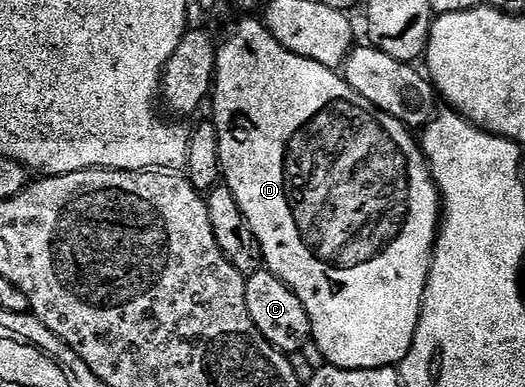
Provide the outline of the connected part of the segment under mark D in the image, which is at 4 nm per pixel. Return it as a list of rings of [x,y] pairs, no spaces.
[[[254,16],[243,18],[246,19],[235,28],[230,39],[218,46],[218,69],[212,91],[212,121],[220,140],[224,184],[230,189],[232,196],[236,196],[240,212],[244,212],[260,244],[265,269],[284,280],[284,284],[288,284],[288,288],[292,288],[292,292],[300,296],[300,304],[304,304],[310,317],[313,345],[318,345],[319,352],[326,357],[323,359],[329,365],[345,370],[397,367],[408,356],[412,340],[416,336],[430,265],[434,259],[434,243],[438,241],[440,215],[443,213],[438,185],[434,183],[426,155],[422,153],[415,135],[414,138],[410,135],[413,133],[403,122],[388,116],[388,112],[380,112],[376,104],[368,104],[368,100],[364,100],[360,92],[352,89],[338,70],[329,70],[324,68],[324,64],[316,64],[312,60],[304,60],[304,56],[288,52],[288,48],[284,48],[272,37],[265,21],[258,19],[257,22]]]

